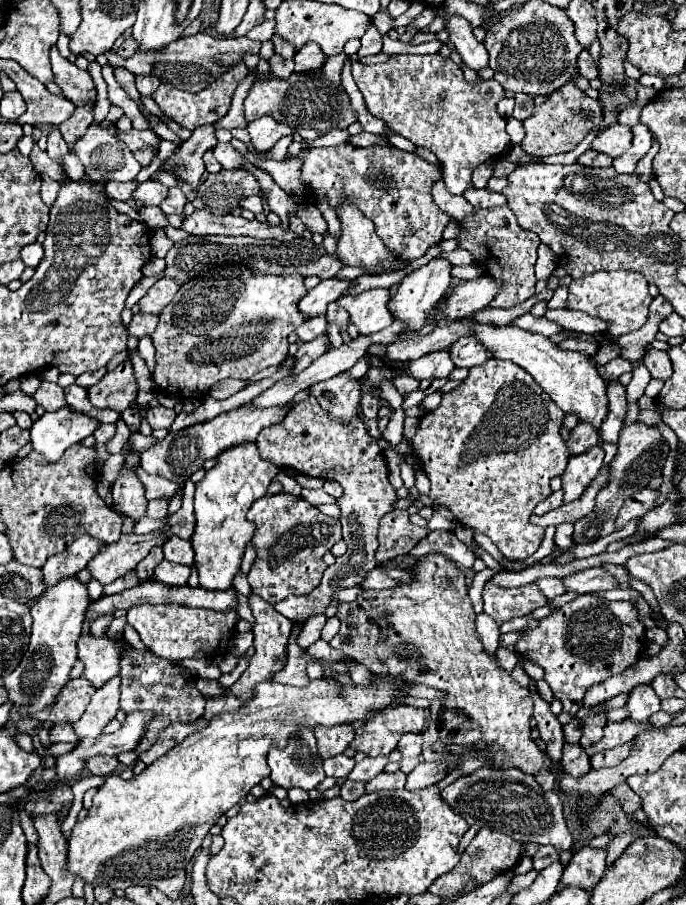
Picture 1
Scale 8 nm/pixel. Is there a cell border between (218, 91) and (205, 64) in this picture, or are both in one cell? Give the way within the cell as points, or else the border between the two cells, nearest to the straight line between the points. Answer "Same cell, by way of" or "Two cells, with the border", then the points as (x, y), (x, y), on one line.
Two cells, with the border (162, 83), (187, 92), (200, 92), (215, 82), (221, 74), (228, 72), (235, 64), (243, 61)

